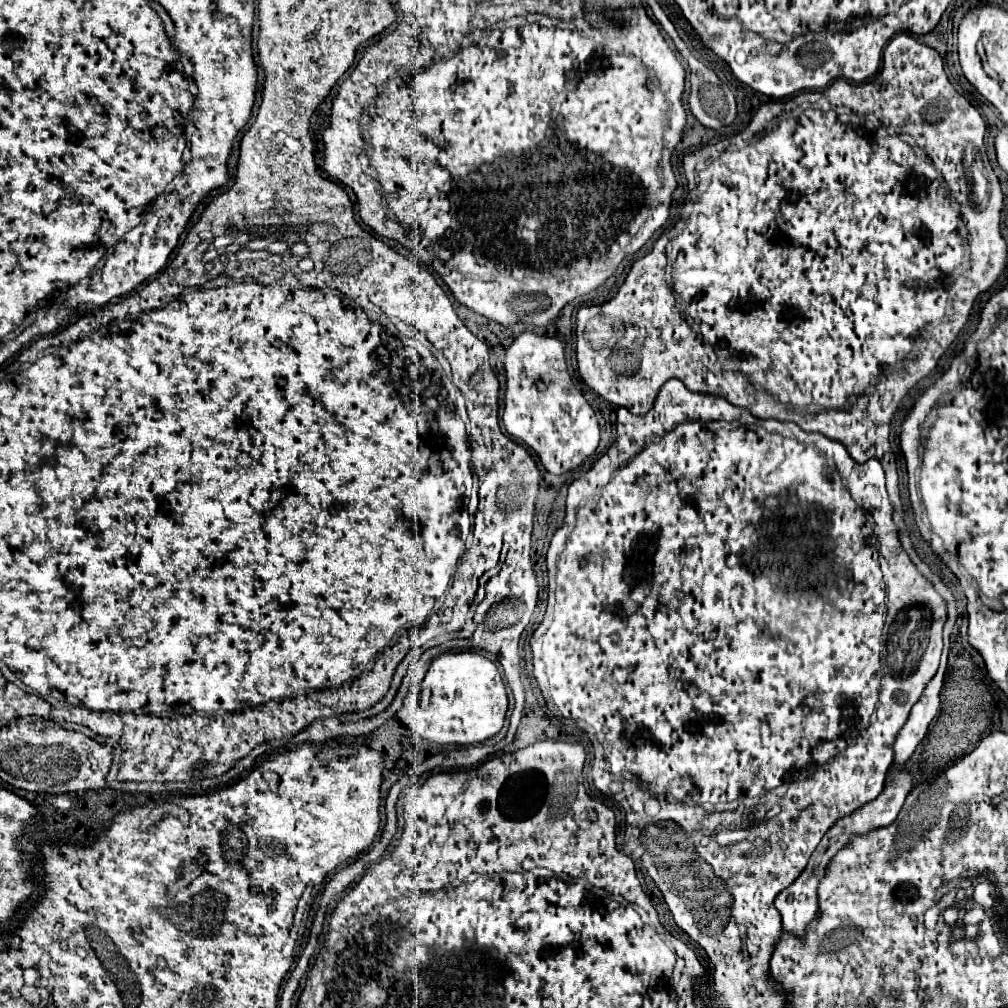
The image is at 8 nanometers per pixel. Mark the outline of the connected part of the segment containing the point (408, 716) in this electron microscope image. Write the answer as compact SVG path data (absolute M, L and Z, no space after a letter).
M426 650L419 660L410 663L391 703L402 707L407 704L394 715L398 713L408 731L434 743L474 745L494 737L502 729L508 711L508 695L504 679L490 659L478 653L444 653L431 663Z

